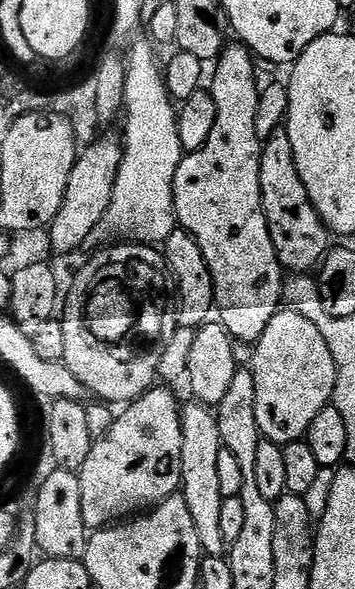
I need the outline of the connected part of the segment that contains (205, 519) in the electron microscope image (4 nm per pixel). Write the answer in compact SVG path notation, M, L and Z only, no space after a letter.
M184 403L179 414L181 430L183 431L183 437L181 438L181 474L183 475L181 494L185 498L185 503L189 505L189 515L193 518L193 526L197 526L197 538L199 539L199 545L203 547L204 553L209 556L223 556L228 545L221 534L221 506L224 498L221 494L221 485L217 474L217 454L224 447L217 426L216 413L206 404L190 403Z

